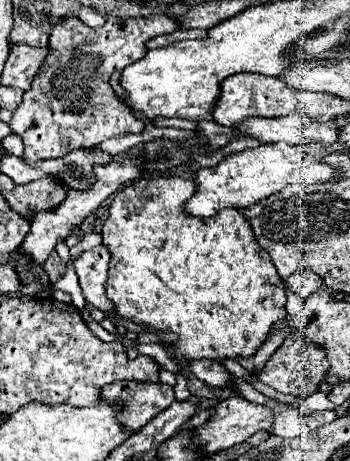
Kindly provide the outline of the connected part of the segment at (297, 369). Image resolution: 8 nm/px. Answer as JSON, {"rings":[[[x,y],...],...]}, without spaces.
{"rings":[[[288,336],[282,342],[282,346],[270,356],[270,360],[266,362],[266,366],[262,368],[262,372],[258,376],[262,378],[262,382],[272,386],[276,392],[306,398],[318,390],[318,382],[324,380],[324,374],[328,368],[330,368],[330,364],[326,360],[324,350],[320,350],[318,346],[314,346],[302,338]]]}

